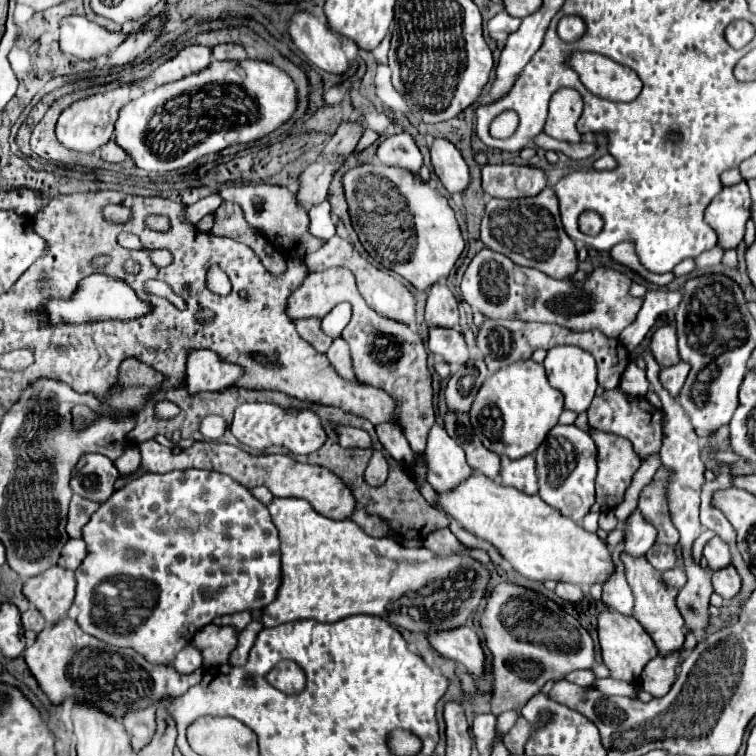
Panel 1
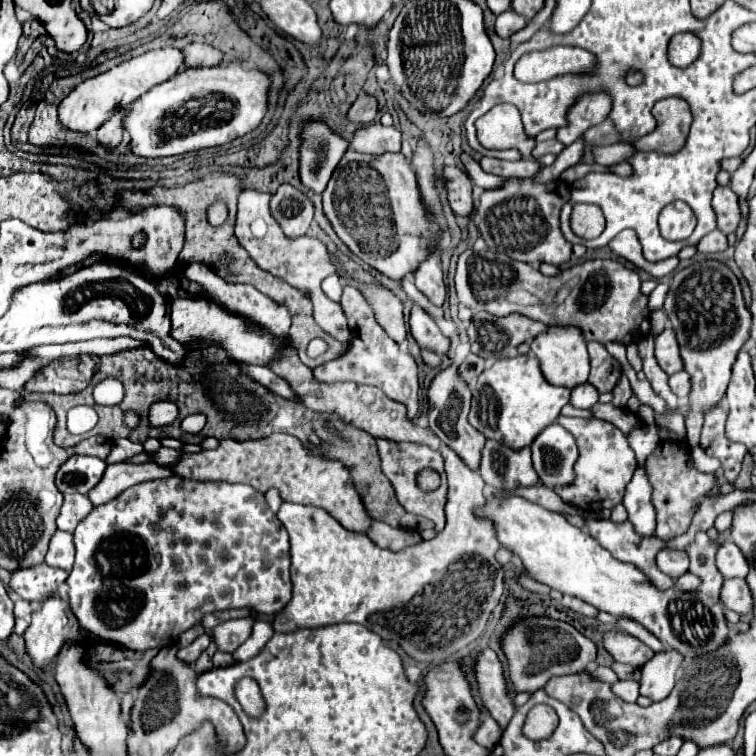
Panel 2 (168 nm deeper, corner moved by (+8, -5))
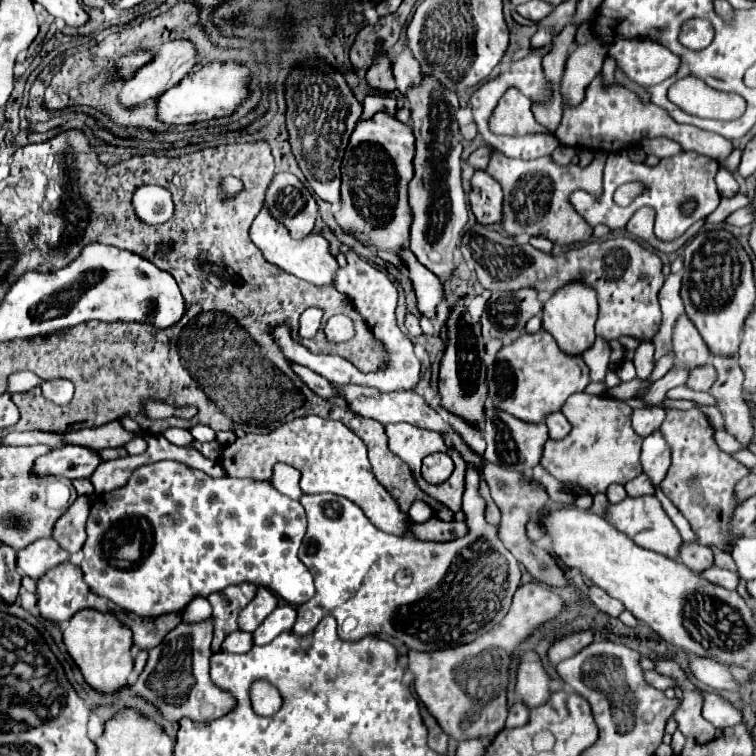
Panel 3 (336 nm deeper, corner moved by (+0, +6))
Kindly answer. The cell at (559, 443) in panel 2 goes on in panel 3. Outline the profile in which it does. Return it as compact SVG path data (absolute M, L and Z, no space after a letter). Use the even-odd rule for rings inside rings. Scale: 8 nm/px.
M552 412L546 416L546 426L550 430L550 438L560 440L570 432L570 424L562 412Z

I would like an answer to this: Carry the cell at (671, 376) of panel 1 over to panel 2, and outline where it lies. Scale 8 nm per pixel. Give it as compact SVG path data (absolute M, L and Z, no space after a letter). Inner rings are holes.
M678 371L678 373L670 375L670 379L668 379L668 385L670 385L670 389L672 389L672 393L674 393L676 397L684 399L684 397L688 395L690 377L688 377L688 373L684 373L684 371Z

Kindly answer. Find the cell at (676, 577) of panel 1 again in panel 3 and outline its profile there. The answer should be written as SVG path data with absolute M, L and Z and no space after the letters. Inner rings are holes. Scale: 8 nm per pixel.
M718 566L708 568L708 572L702 572L702 578L710 580L712 584L724 586L724 588L728 588L728 590L736 590L736 588L738 588L738 582L740 582L740 576L738 576L736 572L722 570L722 568L718 568Z

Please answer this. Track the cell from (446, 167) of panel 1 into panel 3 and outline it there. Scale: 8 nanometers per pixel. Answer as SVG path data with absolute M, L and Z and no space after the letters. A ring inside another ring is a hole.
M476 172L472 178L472 192L470 192L470 208L480 224L500 224L502 222L502 202L504 194L500 184L484 174Z

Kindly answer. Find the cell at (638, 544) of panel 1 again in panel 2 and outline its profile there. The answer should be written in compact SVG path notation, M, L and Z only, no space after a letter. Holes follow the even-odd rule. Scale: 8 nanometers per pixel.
M638 467L638 471L626 487L624 507L628 511L628 521L640 537L652 537L656 527L656 511L650 503L650 493L652 487L646 479L646 473L642 467Z

